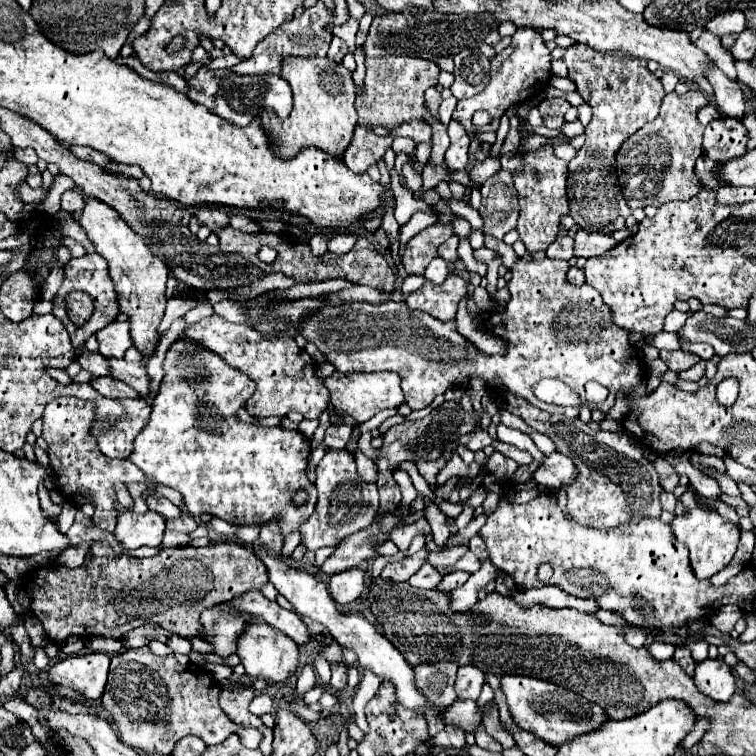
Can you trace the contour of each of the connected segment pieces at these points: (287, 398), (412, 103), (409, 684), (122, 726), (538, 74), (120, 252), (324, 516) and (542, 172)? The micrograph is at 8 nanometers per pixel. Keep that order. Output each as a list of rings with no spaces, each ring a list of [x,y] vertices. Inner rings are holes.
[[[212,315],[186,327],[184,339],[214,351],[230,367],[242,371],[256,383],[254,395],[246,401],[246,411],[252,417],[284,417],[288,411],[300,411],[306,419],[318,419],[320,413],[328,407],[330,395],[324,387],[324,381],[314,373],[312,357],[288,335],[274,335],[274,339],[264,339],[264,335],[254,331],[254,327],[228,323],[222,317]]]
[[[380,57],[366,59],[366,91],[356,97],[358,123],[366,127],[382,125],[386,129],[396,129],[410,119],[422,119],[426,113],[424,91],[438,83],[440,67],[420,59],[420,57]]]
[[[254,549],[254,555],[266,565],[268,581],[278,589],[278,593],[282,593],[294,605],[296,613],[306,615],[306,617],[322,623],[340,645],[352,649],[358,655],[358,663],[360,663],[362,669],[370,669],[378,677],[382,677],[384,681],[392,681],[394,687],[396,687],[398,701],[404,707],[408,707],[408,709],[424,709],[428,705],[426,697],[414,685],[414,671],[412,671],[412,667],[406,663],[406,659],[402,657],[402,653],[398,649],[394,649],[394,645],[382,633],[378,633],[378,629],[372,623],[368,623],[358,613],[356,615],[344,615],[344,613],[340,613],[340,609],[336,607],[334,599],[328,595],[326,585],[320,579],[316,579],[314,575],[310,575],[306,571],[298,571],[298,569],[286,565],[282,559],[270,555],[264,549]]]
[[[148,647],[128,649],[116,653],[110,663],[106,691],[100,699],[102,707],[110,713],[120,741],[142,753],[170,755],[176,741],[186,735],[200,737],[206,745],[222,743],[230,733],[236,733],[246,747],[262,743],[262,731],[238,727],[218,705],[222,685],[202,667],[188,663],[180,665],[172,655],[158,657]]]
[[[532,27],[516,29],[516,33],[512,35],[512,43],[502,53],[498,53],[496,57],[490,59],[490,83],[488,83],[488,87],[482,93],[478,93],[478,95],[474,95],[470,99],[458,101],[456,111],[454,111],[454,119],[460,121],[466,127],[468,133],[496,131],[498,123],[500,123],[500,117],[502,117],[502,113],[508,107],[524,103],[524,101],[530,101],[530,99],[534,99],[536,95],[540,95],[548,87],[550,77],[552,77],[550,63],[552,63],[550,49],[544,45],[540,31],[532,29]],[[476,111],[492,113],[494,121],[490,125],[484,125],[484,127],[472,125],[472,115]]]
[[[88,199],[78,223],[86,231],[88,239],[94,243],[96,251],[110,265],[110,277],[116,285],[120,311],[130,315],[130,333],[134,339],[134,347],[142,353],[142,359],[146,361],[154,355],[154,349],[158,345],[156,329],[162,321],[166,307],[168,267],[148,249],[146,241],[122,221],[118,211],[110,209],[106,203],[98,203],[98,199]]]
[[[330,449],[320,459],[320,463],[316,467],[316,475],[318,475],[318,479],[316,479],[318,503],[316,503],[316,509],[310,515],[310,519],[306,519],[306,523],[302,523],[302,527],[300,527],[302,541],[310,551],[316,551],[316,549],[328,547],[328,545],[338,545],[342,539],[342,533],[340,533],[342,525],[344,525],[344,537],[366,529],[378,511],[376,483],[366,483],[364,479],[360,479],[360,475],[356,473],[354,455],[350,455],[348,451]]]
[[[544,145],[536,151],[524,153],[524,171],[514,173],[514,185],[518,191],[518,203],[522,207],[522,217],[518,217],[518,233],[526,245],[530,255],[544,251],[554,243],[560,231],[560,217],[568,213],[568,197],[566,197],[566,161],[554,155],[550,145]]]

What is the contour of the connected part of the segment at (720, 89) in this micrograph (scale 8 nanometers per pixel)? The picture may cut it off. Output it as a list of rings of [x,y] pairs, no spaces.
[[[710,67],[710,75],[706,75],[706,79],[714,87],[714,103],[718,105],[718,111],[728,117],[742,119],[746,109],[746,99],[740,83],[730,81],[718,67]]]

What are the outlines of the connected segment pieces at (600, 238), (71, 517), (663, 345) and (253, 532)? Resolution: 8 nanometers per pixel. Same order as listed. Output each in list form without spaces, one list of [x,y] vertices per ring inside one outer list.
[[[580,229],[574,237],[574,257],[590,259],[590,257],[596,257],[596,255],[610,251],[612,247],[616,247],[616,239],[610,235],[588,233],[588,231]]]
[[[65,502],[62,506],[62,511],[58,516],[57,524],[59,526],[59,530],[66,534],[70,527],[74,524],[75,521],[75,507],[68,502]]]
[[[661,331],[655,335],[652,344],[659,350],[678,350],[680,348],[680,340],[677,334],[666,331]]]
[[[238,527],[238,533],[236,535],[238,535],[238,539],[242,543],[250,545],[250,543],[254,543],[258,539],[258,533],[260,533],[258,527]]]

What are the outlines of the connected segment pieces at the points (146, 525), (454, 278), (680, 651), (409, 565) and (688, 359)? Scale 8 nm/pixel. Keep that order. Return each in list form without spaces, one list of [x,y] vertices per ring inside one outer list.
[[[124,511],[118,515],[114,537],[124,549],[138,549],[144,545],[158,547],[162,543],[164,529],[166,519],[154,511],[146,511],[144,515]]]
[[[450,275],[442,285],[426,281],[418,291],[410,293],[404,301],[410,309],[420,309],[438,321],[452,321],[458,311],[458,303],[468,293],[466,281],[458,275]]]
[[[676,647],[676,651],[674,651],[674,655],[672,655],[672,659],[692,677],[694,675],[694,667],[696,667],[696,661],[692,659],[692,655],[690,655],[690,649],[688,647]]]
[[[422,549],[422,551],[418,551],[418,553],[414,553],[414,555],[408,555],[408,557],[396,561],[396,563],[390,563],[390,565],[386,565],[386,567],[382,569],[382,575],[380,575],[380,577],[382,577],[384,581],[392,581],[392,583],[408,581],[408,579],[424,565],[426,555],[428,555],[428,551]]]
[[[660,351],[660,359],[672,371],[686,371],[688,367],[692,367],[692,365],[696,365],[700,361],[698,355],[684,353],[684,351]]]

